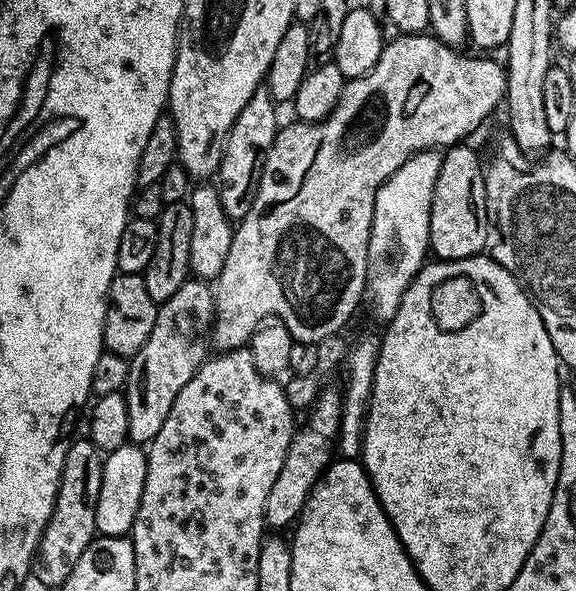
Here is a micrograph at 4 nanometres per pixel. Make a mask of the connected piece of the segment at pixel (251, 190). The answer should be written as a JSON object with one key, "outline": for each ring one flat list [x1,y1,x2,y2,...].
{"outline":[[266,89,256,90,254,96,241,108,233,128,223,141,223,155,217,175,217,189,221,196,221,208,225,208,225,216,232,223,242,222,243,217,253,208,253,200,257,196,259,175,263,172,263,160,275,147,275,137,279,135,281,121,277,111,277,103]]}

